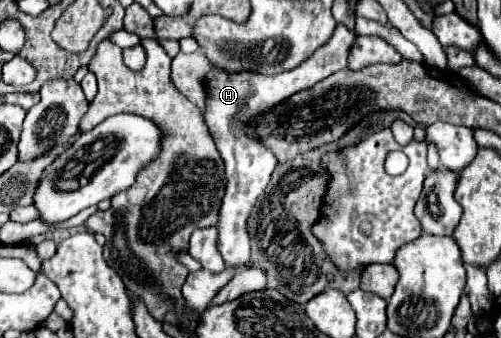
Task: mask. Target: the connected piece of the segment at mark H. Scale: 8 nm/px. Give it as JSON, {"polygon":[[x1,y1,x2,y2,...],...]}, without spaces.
{"polygon":[[338,25,332,39,322,45,310,59,306,59,302,65,298,65,292,71,284,71,282,75,260,75,252,71,240,71,230,73,220,67,214,67,204,77,206,87,206,107,204,107,204,119,208,123,208,129,214,137,214,143,224,159,226,165,226,195,220,209,220,221,218,221,218,251,224,257,226,267,236,267,240,263,248,263,250,259,250,235,248,235,248,217,256,205,256,201,264,195,270,175,276,167,276,157,256,139,248,139,248,135,242,129,240,119,258,115,260,111,266,111,290,95,310,89,318,81,330,77,332,73,348,67,348,49,352,47,356,35,350,33,344,25]]}

